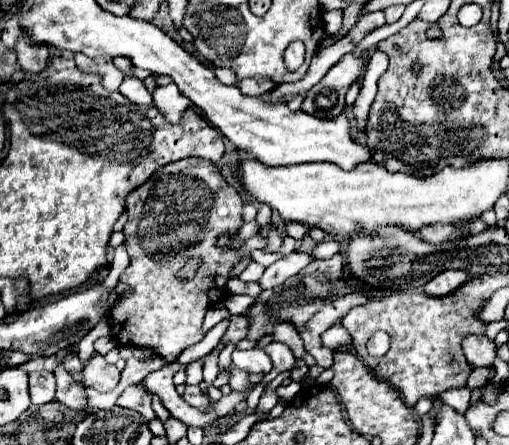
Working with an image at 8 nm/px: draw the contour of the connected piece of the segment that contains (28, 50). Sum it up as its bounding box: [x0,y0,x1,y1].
[16,35,50,73]

